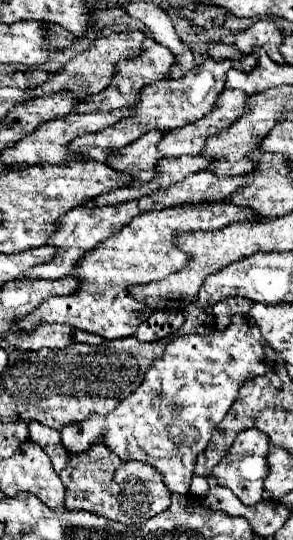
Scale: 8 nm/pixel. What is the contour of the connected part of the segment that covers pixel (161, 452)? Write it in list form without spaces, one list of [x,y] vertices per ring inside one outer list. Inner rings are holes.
[[[236,314],[232,316],[232,324],[226,330],[212,330],[208,334],[190,334],[190,336],[178,336],[172,338],[166,344],[164,356],[154,360],[154,364],[146,370],[144,382],[128,396],[124,398],[108,416],[88,416],[88,420],[82,420],[80,424],[68,424],[60,430],[62,446],[70,454],[82,454],[92,448],[92,444],[102,442],[108,450],[112,450],[120,460],[138,460],[152,464],[162,472],[164,484],[170,492],[188,494],[192,470],[196,464],[198,454],[206,448],[210,442],[210,436],[214,428],[222,420],[222,410],[228,410],[232,402],[236,400],[238,388],[256,376],[262,376],[276,368],[274,362],[274,350],[268,348],[268,342],[264,336],[260,336],[260,330],[256,328],[256,322],[250,318],[250,314]]]

